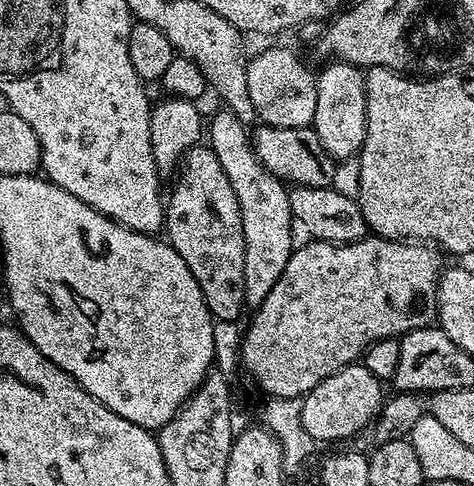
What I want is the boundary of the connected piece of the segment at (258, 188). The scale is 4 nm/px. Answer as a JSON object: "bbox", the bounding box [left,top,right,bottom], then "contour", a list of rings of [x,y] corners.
{"bbox":[206,107,294,307],"contour":[[[227,107],[212,117],[212,125],[206,129],[207,144],[218,155],[234,195],[238,195],[238,207],[242,211],[242,235],[244,236],[244,304],[248,307],[260,305],[274,291],[274,283],[286,271],[286,263],[294,248],[290,211],[289,186],[275,177],[258,159],[252,146],[249,126],[238,121]]]}

